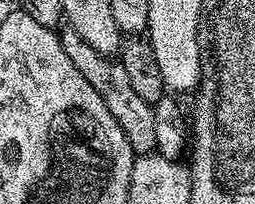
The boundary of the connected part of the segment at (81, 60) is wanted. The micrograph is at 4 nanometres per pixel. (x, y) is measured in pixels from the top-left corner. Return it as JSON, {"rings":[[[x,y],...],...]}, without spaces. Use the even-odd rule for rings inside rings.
{"rings":[[[71,29],[62,30],[60,36],[63,53],[67,53],[67,57],[71,57],[71,65],[75,65],[75,69],[79,69],[79,73],[83,73],[83,77],[87,77],[87,81],[93,86],[95,93],[99,93],[99,97],[103,97],[103,105],[107,105],[107,109],[111,109],[111,117],[115,117],[115,121],[119,121],[119,127],[123,129],[123,133],[127,133],[127,139],[131,141],[133,152],[137,155],[156,152],[153,104],[143,101],[143,97],[139,97],[139,93],[135,93],[135,89],[127,77],[127,69],[123,69],[123,65],[116,58],[91,49],[91,45],[87,45],[87,41],[83,41],[83,37],[79,37],[79,33],[75,33]]]}

